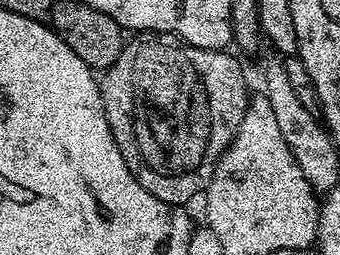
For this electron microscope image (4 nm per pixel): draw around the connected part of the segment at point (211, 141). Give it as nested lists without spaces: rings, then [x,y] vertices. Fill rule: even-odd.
[[[142,31],[131,37],[123,44],[120,59],[100,77],[108,127],[134,178],[156,199],[171,207],[182,207],[210,184],[219,159],[238,134],[248,104],[246,73],[230,51],[201,49],[172,33]]]

